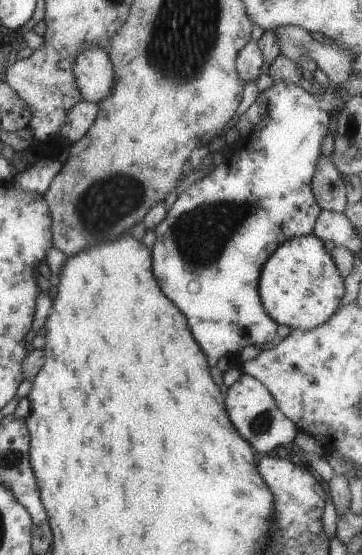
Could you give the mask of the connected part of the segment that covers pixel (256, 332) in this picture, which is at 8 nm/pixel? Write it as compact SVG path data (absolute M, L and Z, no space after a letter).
M273 81L272 86L268 87L266 91L262 91L256 96L256 99L252 101L252 104L238 117L235 127L238 131L238 139L232 147L232 155L230 160L223 161L217 164L215 169L212 169L208 175L202 179L195 181L186 187L180 195L177 196L175 201L170 205L170 208L166 211L164 219L158 223L155 227L155 241L151 246L152 252L152 273L158 281L158 285L162 290L162 293L180 311L186 318L188 329L192 334L192 339L198 344L200 351L206 357L206 363L210 367L216 365L216 361L220 357L226 355L236 355L240 352L242 347L246 345L264 346L268 342L276 340L276 327L277 323L274 323L268 314L262 307L260 297L258 295L258 277L260 277L260 268L264 265L267 257L270 257L270 253L276 249L279 245L282 245L287 239L295 237L302 237L312 234L312 227L314 227L314 221L320 213L320 207L316 204L316 199L312 194L312 187L310 187L310 179L314 175L314 169L316 169L316 161L320 157L320 145L322 145L322 139L328 132L328 125L330 125L330 115L338 113L342 103L346 101L346 91L342 87L324 87L320 90L318 95L312 95L307 93L303 88L297 85L288 85L284 81Z

